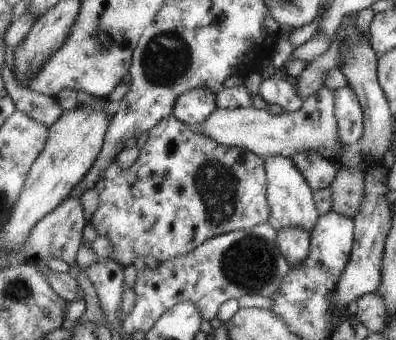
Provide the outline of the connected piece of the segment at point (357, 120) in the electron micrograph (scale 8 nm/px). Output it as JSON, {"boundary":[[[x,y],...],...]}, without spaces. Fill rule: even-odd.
{"boundary":[[[350,86],[335,92],[338,135],[343,146],[358,142],[364,135],[364,112],[362,104]]]}

